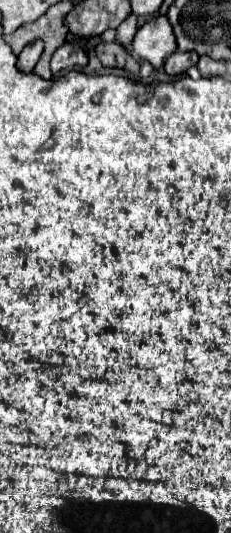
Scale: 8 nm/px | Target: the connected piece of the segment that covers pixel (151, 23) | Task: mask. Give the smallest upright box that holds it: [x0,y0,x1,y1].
[134,16,176,68]

